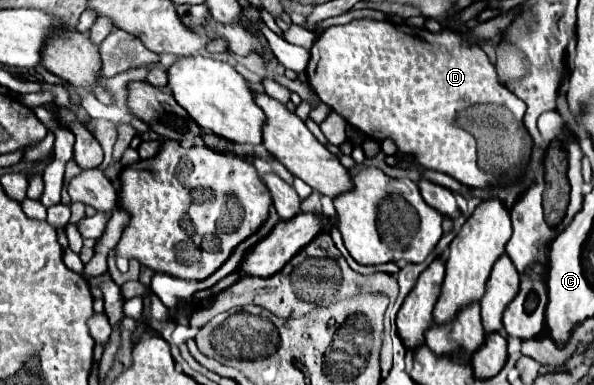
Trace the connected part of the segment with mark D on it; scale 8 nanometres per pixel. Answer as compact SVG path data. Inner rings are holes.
M367 18L353 20L343 26L331 26L319 34L311 48L307 80L321 102L325 102L331 110L343 116L353 128L361 130L365 136L377 142L391 138L395 140L399 152L413 154L421 166L445 172L471 188L483 188L487 184L497 184L499 180L479 168L475 138L459 126L459 114L479 102L509 108L517 122L521 122L525 114L525 102L499 82L497 70L489 62L487 54L479 46L469 46L465 38L453 30L433 34L425 28L375 22Z

